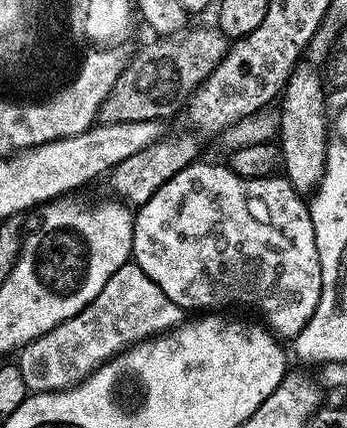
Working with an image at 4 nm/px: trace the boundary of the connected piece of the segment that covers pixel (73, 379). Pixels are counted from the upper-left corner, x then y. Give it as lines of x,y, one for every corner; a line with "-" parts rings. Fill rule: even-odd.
129,261
118,269
118,273
114,273
114,277
106,281
106,285
102,285
102,293
98,293
98,297
94,297
94,301
90,301
86,309
54,325
54,329
42,333
42,337
19,348
18,365
22,369
22,378
26,380
28,390
32,393
69,390
75,387
81,379
86,378
90,372
97,371
113,355
119,355
124,348
131,347
133,343
143,343
146,339
162,335
180,326
185,319
184,308
174,305
174,301
170,301
170,297
166,297
166,293
162,293
162,289
158,289
158,285
154,285
154,281
150,281
150,277
146,277
146,273
142,273
142,269
138,269
136,263

